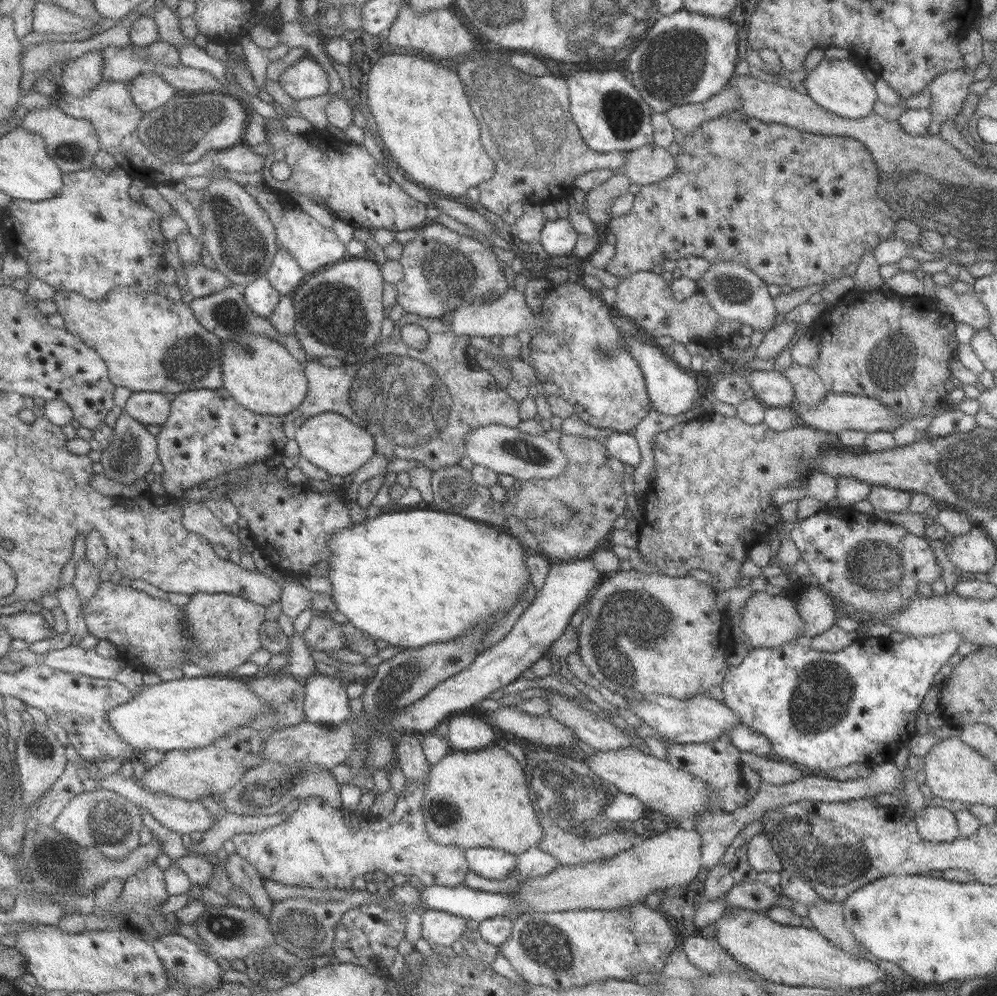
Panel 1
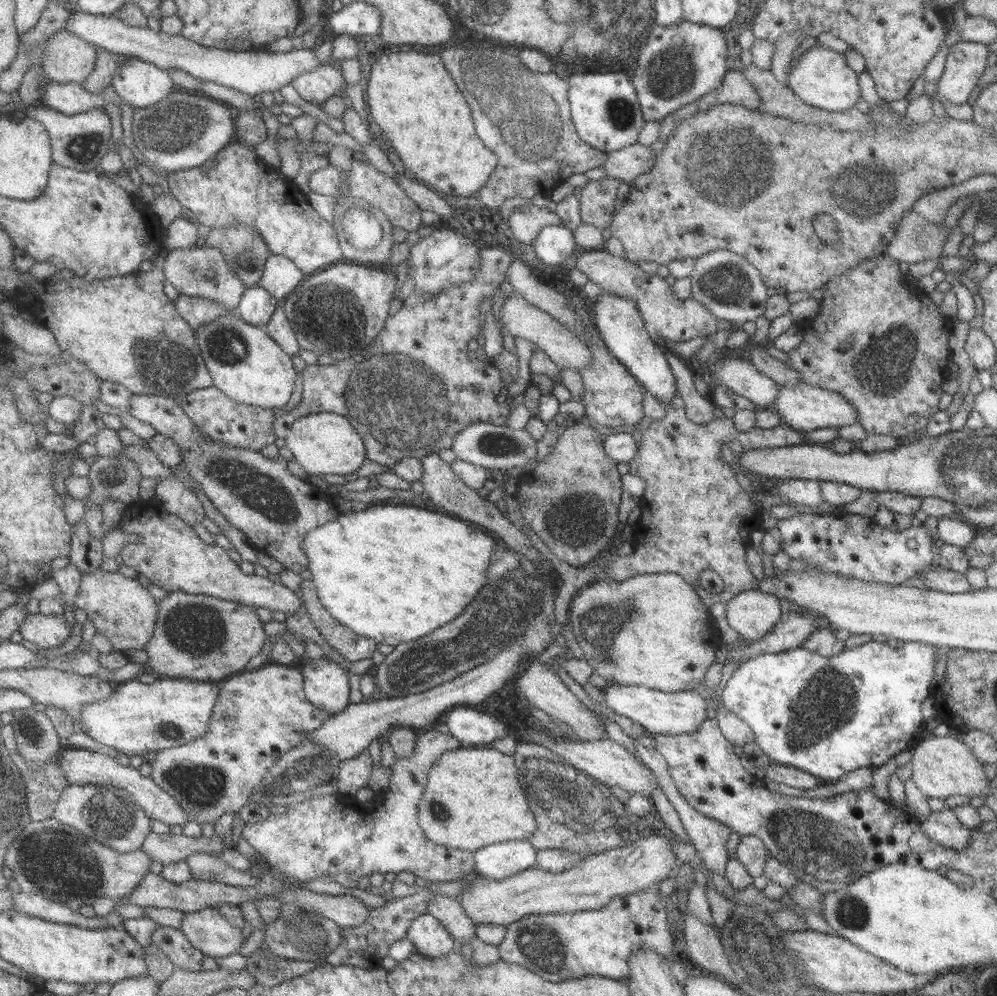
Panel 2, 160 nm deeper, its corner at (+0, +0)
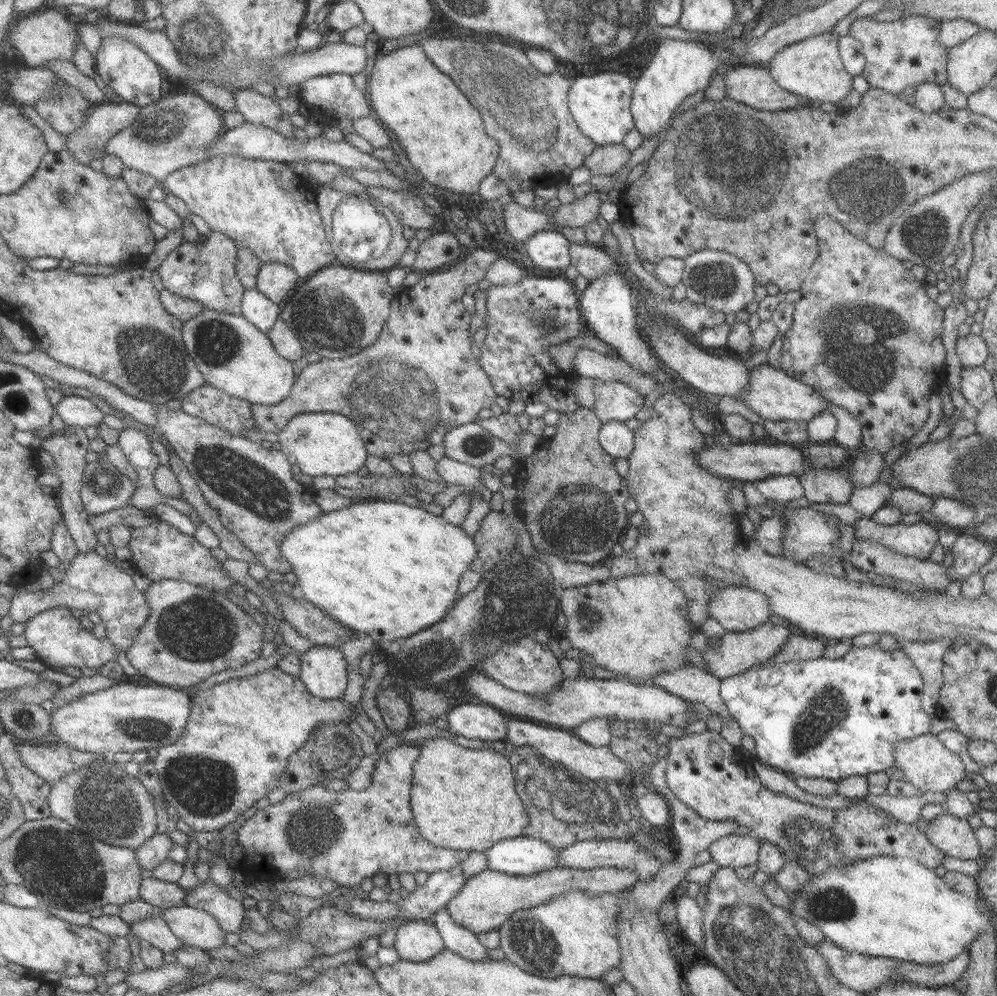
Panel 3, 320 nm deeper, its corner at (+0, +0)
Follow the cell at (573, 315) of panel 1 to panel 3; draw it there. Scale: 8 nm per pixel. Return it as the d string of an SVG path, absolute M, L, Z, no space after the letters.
M596 380L595 404L591 412L595 413L601 424L607 422L625 422L634 418L643 404L643 398L622 382Z

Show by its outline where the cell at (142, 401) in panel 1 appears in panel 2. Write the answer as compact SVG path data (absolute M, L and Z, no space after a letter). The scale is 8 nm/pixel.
M133 394L130 396L127 410L133 418L150 424L156 430L156 434L170 438L178 446L183 466L190 478L197 482L211 504L229 521L231 526L245 535L256 550L272 556L282 564L283 569L292 570L295 573L307 569L305 553L300 549L301 541L307 531L332 521L341 514L335 505L334 496L320 488L317 489L304 478L299 479L291 475L287 471L285 458L280 455L268 457L256 450L222 445L212 441L200 433L180 406L173 401L173 397Z

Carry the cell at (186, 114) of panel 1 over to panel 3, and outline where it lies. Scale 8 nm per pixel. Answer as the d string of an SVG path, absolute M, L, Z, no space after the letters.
M175 94L144 106L131 125L113 134L103 148L103 156L119 158L123 167L153 177L161 183L171 173L184 167L195 166L207 159L207 148L225 131L219 110L195 94Z

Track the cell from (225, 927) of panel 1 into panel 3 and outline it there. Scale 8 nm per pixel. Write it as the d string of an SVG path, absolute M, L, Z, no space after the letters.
M174 906L160 910L160 917L169 930L186 947L209 951L223 945L223 932L217 921L207 912L190 906Z

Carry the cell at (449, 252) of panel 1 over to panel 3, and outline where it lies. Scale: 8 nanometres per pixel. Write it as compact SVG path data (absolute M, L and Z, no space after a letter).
M437 228L431 235L418 244L416 257L411 270L424 275L425 271L453 264L461 256L461 245L454 234Z

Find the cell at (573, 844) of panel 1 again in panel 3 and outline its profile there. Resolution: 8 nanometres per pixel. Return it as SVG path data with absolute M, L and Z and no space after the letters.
M517 776L514 778L514 787L529 817L529 824L524 826L522 830L523 835L540 838L543 842L548 842L549 846L558 851L577 842L575 826L571 826L567 822L559 822L549 812L543 812L539 808L535 808L531 804L529 796L527 796L526 788L517 780Z

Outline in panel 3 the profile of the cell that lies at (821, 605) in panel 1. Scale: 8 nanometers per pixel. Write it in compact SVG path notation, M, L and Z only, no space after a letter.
M768 621L757 626L757 628L753 628L753 630L745 632L725 631L725 634L719 638L708 638L705 652L701 656L705 668L707 668L706 672L721 680L740 674L757 664L767 662L771 656L775 656L775 652L779 652L779 648L793 633L795 632L787 624L774 626Z

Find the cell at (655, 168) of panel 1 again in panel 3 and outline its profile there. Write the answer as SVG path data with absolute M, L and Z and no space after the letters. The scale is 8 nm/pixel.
M623 142L605 144L596 148L583 160L583 166L593 176L611 176L623 168L629 159L631 150Z

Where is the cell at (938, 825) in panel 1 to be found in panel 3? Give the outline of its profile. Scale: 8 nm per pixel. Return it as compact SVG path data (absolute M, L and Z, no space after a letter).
M948 812L941 813L927 823L924 833L929 844L947 856L961 860L981 858L979 843L973 835L975 831L969 827L965 818L951 816Z

